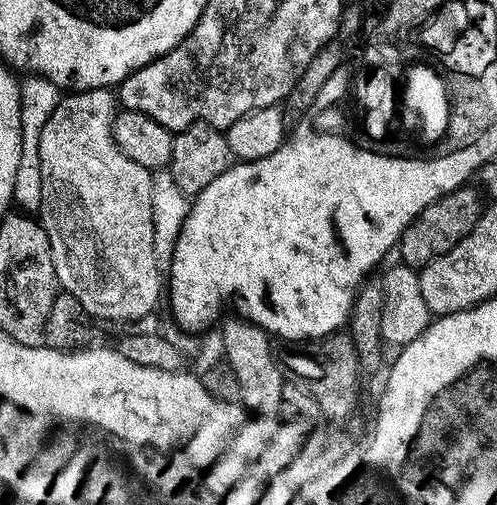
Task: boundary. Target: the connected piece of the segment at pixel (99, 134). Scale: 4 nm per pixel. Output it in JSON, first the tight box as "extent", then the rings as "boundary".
{"extent":[39,88,163,323],"boundary":[[[108,88],[86,89],[84,91],[73,91],[62,96],[61,102],[51,111],[51,119],[43,123],[43,131],[39,135],[39,171],[41,172],[41,215],[39,222],[43,231],[46,232],[50,243],[51,259],[54,261],[55,275],[58,276],[60,288],[70,293],[82,304],[85,312],[90,318],[102,317],[105,321],[123,321],[130,323],[141,317],[148,317],[154,312],[157,300],[163,297],[163,275],[157,268],[155,259],[155,227],[153,226],[153,208],[151,207],[151,187],[153,186],[153,173],[145,169],[139,163],[127,159],[121,148],[113,138],[113,122],[119,112],[118,102],[115,100]]]}

